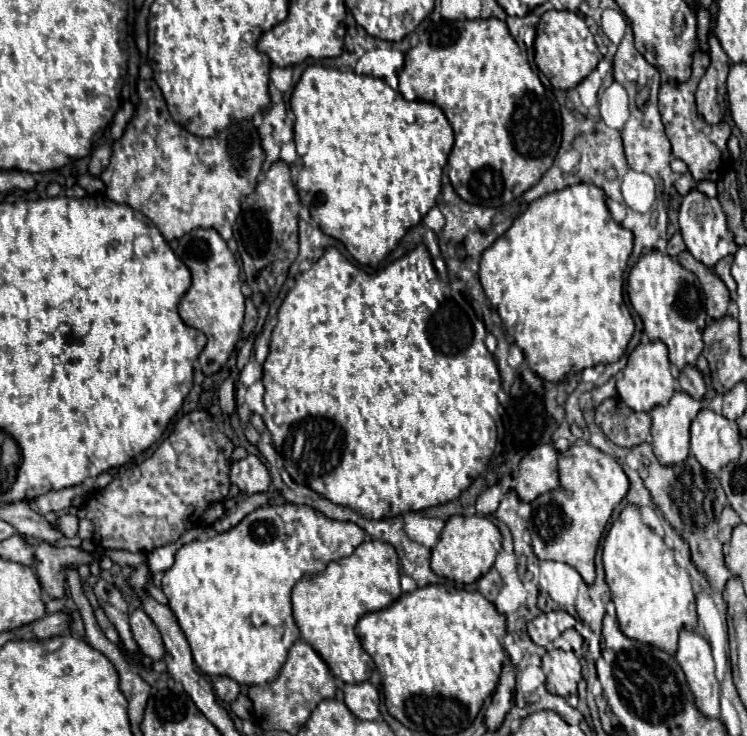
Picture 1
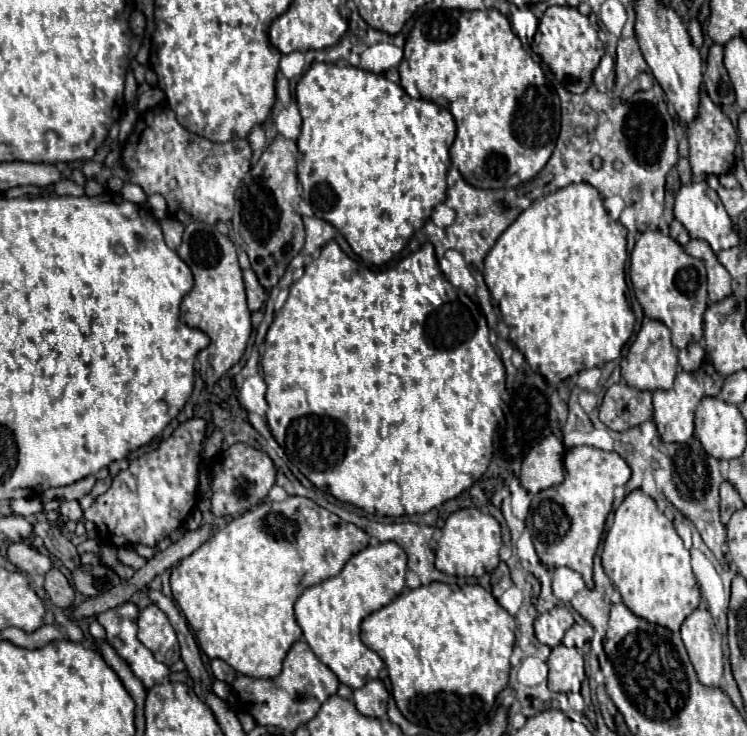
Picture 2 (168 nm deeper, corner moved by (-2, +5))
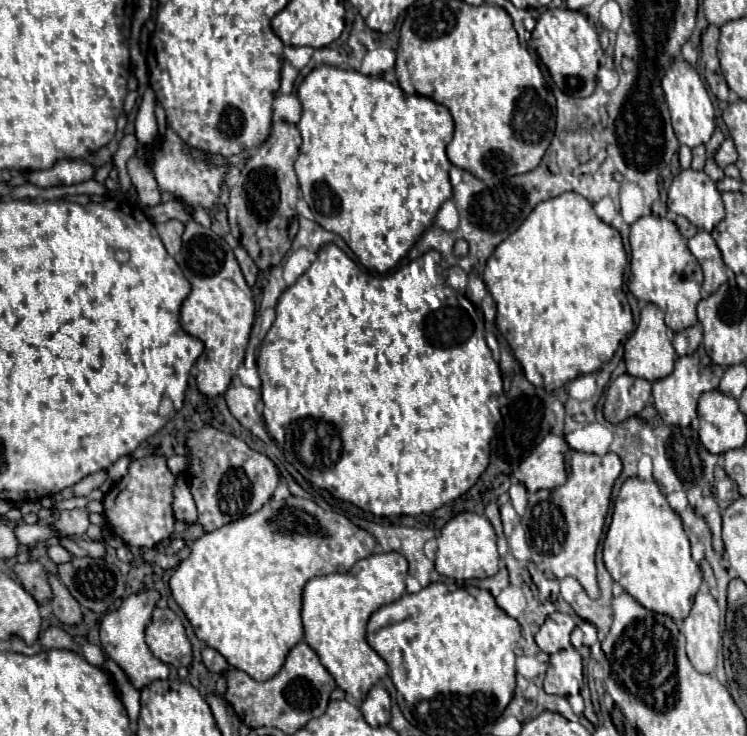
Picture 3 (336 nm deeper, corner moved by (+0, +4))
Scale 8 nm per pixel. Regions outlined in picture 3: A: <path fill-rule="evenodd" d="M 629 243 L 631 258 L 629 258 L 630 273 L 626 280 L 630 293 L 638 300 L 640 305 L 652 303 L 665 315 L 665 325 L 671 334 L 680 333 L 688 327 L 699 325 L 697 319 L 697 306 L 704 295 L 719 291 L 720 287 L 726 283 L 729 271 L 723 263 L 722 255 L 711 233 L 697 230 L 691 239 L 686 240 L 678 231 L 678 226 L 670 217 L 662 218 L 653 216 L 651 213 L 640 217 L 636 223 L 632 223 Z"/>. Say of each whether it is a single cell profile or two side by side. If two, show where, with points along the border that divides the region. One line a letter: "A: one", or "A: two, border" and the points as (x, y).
A: two, border (687, 240), (687, 249), (699, 264), (702, 272), (701, 288), (704, 294)

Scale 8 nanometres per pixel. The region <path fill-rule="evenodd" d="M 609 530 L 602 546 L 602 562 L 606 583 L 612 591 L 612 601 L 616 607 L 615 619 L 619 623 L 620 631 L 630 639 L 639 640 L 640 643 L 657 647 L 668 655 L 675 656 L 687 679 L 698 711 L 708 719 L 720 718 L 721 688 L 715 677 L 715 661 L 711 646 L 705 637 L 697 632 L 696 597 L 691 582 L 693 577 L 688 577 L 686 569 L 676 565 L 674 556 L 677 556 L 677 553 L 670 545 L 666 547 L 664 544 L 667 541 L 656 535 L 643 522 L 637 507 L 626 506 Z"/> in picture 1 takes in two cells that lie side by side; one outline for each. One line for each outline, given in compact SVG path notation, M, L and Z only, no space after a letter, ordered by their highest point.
M626 506L620 516L612 523L602 546L602 562L605 580L612 591L612 601L615 605L615 619L619 623L620 631L630 639L640 643L657 647L675 656L681 630L697 630L697 611L695 591L692 589L692 576L688 577L686 569L678 567L674 556L677 553L670 545L664 545L666 540L660 538L641 519L637 507Z
M681 630L675 659L684 672L696 707L704 717L721 715L720 686L715 677L711 646L697 630Z

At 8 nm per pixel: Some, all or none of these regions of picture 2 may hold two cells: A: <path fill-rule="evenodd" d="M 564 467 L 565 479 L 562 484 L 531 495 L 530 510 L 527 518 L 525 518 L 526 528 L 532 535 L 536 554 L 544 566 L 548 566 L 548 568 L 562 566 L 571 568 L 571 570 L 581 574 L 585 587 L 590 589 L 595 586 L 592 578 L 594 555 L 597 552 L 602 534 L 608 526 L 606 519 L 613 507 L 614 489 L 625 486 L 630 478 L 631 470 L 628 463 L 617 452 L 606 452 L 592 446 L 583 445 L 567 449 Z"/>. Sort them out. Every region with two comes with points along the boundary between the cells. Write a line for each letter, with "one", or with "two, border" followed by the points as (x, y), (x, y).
A: one

